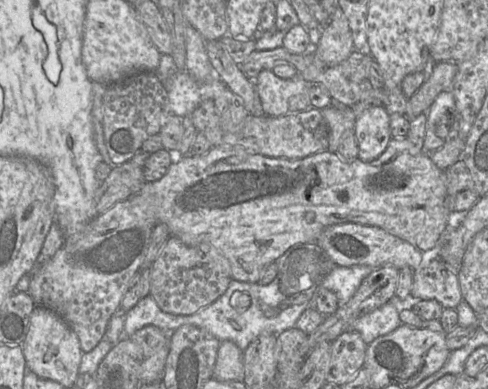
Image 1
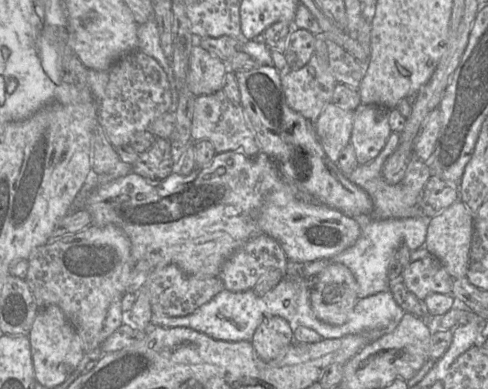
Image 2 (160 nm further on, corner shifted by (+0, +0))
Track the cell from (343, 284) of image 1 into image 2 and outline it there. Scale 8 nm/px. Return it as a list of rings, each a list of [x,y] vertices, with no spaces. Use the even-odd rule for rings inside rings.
[[[418,216],[418,217],[411,217],[411,218],[406,218],[406,219],[386,219],[386,220],[380,220],[380,219],[374,219],[373,217],[367,217],[367,219],[365,218],[356,218],[360,223],[361,223],[361,235],[358,238],[358,240],[349,248],[347,248],[346,250],[344,250],[343,252],[332,256],[330,258],[324,258],[324,259],[329,259],[332,263],[339,263],[339,262],[345,262],[347,264],[347,267],[351,270],[351,272],[353,273],[357,284],[358,284],[358,298],[362,299],[374,294],[377,294],[379,292],[383,292],[383,291],[389,291],[389,278],[388,278],[388,267],[389,264],[391,262],[391,258],[393,257],[394,253],[402,246],[402,245],[406,245],[408,246],[408,248],[411,251],[414,251],[418,248],[421,247],[425,247],[425,241],[426,241],[426,235],[427,235],[427,228],[428,228],[428,220],[431,218],[426,218],[426,217],[422,217],[422,216]]]

